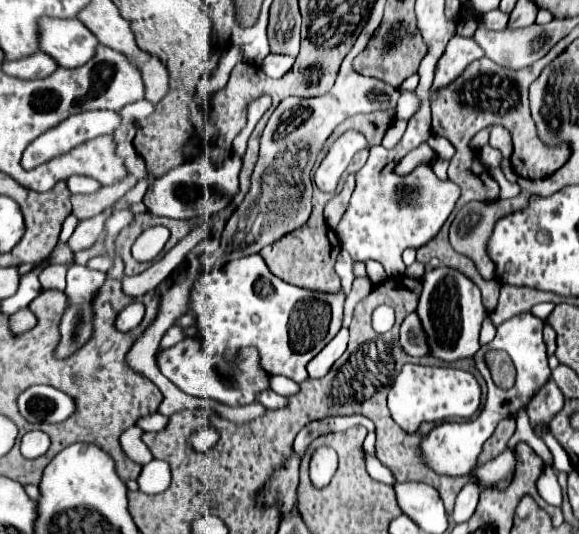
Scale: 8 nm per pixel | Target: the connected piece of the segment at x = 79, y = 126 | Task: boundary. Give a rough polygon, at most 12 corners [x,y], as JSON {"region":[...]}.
{"region":[[82,111],[34,139],[22,167],[48,163],[74,147],[112,135],[116,111]]}

